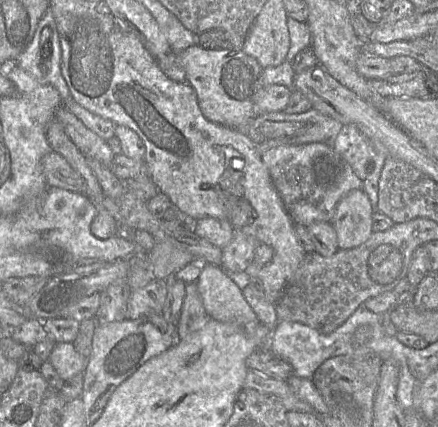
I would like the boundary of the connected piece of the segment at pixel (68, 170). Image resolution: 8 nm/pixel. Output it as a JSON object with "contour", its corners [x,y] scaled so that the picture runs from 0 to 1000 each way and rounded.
{"contour":[[[116,354],[96,370],[94,382],[110,440],[139,440],[194,457],[187,415],[139,363]]]}

